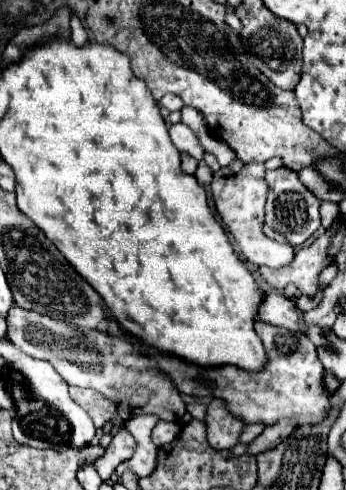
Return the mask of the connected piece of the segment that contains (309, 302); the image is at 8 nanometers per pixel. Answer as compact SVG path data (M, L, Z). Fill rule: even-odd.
M318 291L314 297L298 297L296 305L298 305L298 309L302 312L310 311L317 307L320 299L322 299L322 291Z

